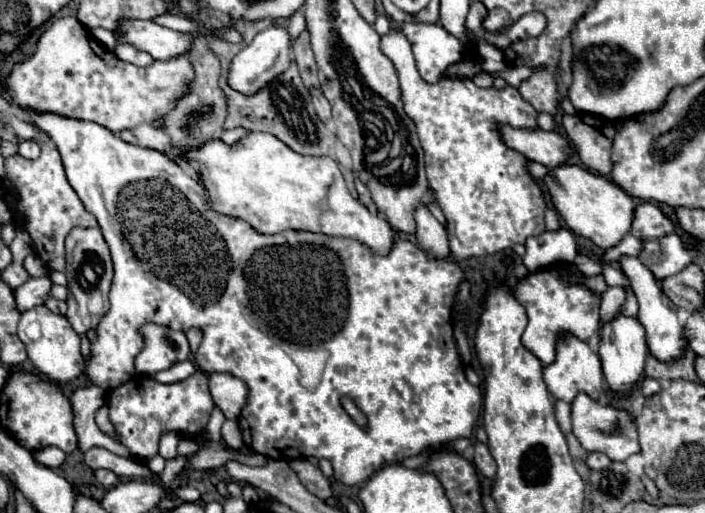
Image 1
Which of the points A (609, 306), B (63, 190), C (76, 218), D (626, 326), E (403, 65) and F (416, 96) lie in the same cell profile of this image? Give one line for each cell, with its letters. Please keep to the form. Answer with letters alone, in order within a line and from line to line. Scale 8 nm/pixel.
A
B C
D
E F

